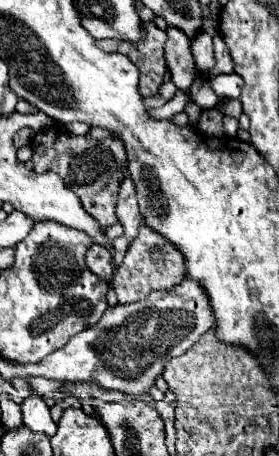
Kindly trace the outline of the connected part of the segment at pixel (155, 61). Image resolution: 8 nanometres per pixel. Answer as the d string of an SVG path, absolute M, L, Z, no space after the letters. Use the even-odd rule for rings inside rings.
M143 22L143 44L129 44L121 50L139 68L139 94L143 98L155 96L163 84L165 40L165 30L155 26L155 22Z

